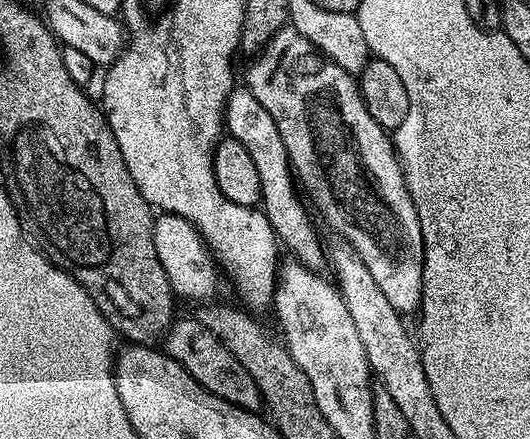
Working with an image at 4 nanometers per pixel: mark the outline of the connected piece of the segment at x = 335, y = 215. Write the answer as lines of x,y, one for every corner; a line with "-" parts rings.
287,25
279,33
275,33
271,42
254,59
257,60
245,71
244,86
248,87
249,92
255,97
255,101
259,101
259,105
263,105
263,109
267,109
267,113
271,113
271,117
275,117
275,125
279,125
279,137
283,137
283,145
287,149
289,165
293,168
303,187
303,182
305,182
304,190
306,192
309,190
313,194
313,199
321,206
326,221
341,234
338,236
344,242
349,243
351,249
355,249
355,253
359,253
359,261
363,261
363,265
367,265
371,277
378,283
379,289
386,295
387,301
391,301
393,308
405,317
409,317
412,311
414,314
420,308
421,294
423,293
423,257
425,256
423,229
419,225
419,213
415,213
415,201
411,201
411,193
405,180
405,170
401,168
394,140
391,138
390,132
386,131
380,121
369,111
369,106
365,104
365,96
361,94
358,80
350,72
344,71
342,67
333,63
332,60
326,59
315,44
307,41
307,37
303,37
303,33
299,33
292,25

